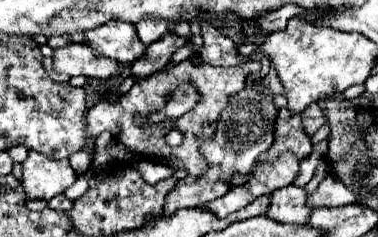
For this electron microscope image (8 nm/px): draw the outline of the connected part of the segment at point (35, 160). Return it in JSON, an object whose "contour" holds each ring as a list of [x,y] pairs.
{"contour":[[[29,152],[23,162],[21,184],[27,198],[31,200],[51,200],[63,194],[77,180],[77,172],[69,166],[69,160],[51,160],[45,154]]]}

